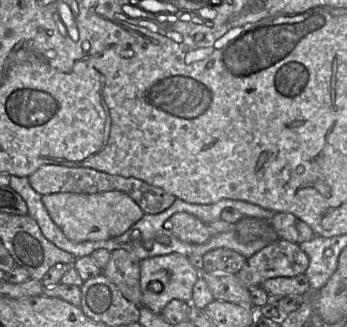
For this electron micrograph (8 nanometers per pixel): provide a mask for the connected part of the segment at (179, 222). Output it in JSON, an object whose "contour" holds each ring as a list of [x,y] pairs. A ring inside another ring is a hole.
{"contour":[[[187,212],[175,213],[170,221],[172,231],[180,240],[197,244],[205,243],[212,236],[233,229],[233,225],[223,219],[205,223]]]}

